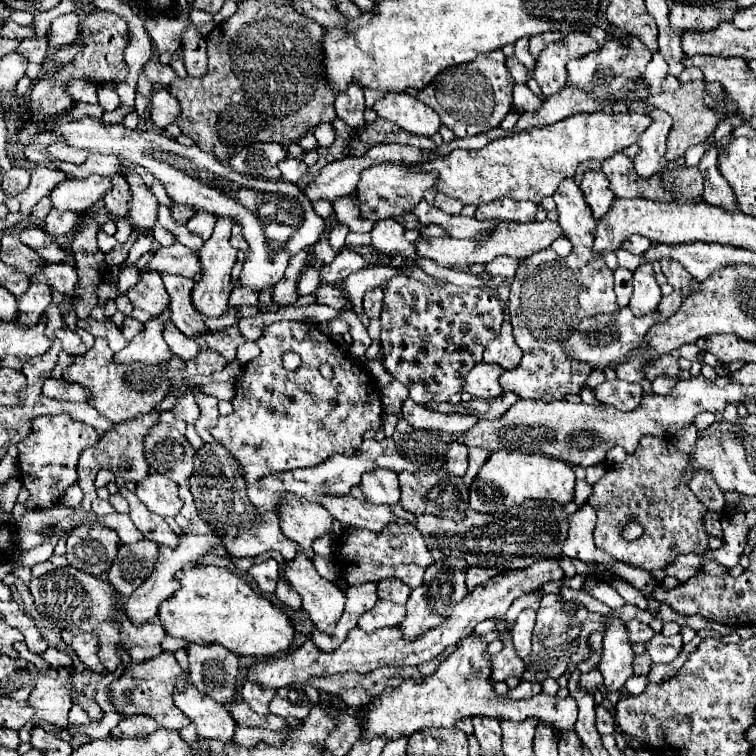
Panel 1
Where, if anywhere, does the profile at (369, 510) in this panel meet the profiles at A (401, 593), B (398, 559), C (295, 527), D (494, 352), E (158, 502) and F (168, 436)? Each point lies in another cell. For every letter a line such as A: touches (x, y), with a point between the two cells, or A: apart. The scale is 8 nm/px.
A: apart
B: touches (374, 531)
C: touches (329, 512)
D: apart
E: apart
F: apart

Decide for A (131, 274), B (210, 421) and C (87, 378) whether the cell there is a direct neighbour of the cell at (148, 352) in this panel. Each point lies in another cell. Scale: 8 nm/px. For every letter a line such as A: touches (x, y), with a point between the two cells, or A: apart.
A: apart
B: apart
C: touches (134, 363)

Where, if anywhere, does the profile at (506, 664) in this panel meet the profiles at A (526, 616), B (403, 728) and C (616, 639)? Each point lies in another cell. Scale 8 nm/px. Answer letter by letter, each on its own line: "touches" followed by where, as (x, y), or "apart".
A: touches (514, 647)
B: touches (492, 669)
C: apart

